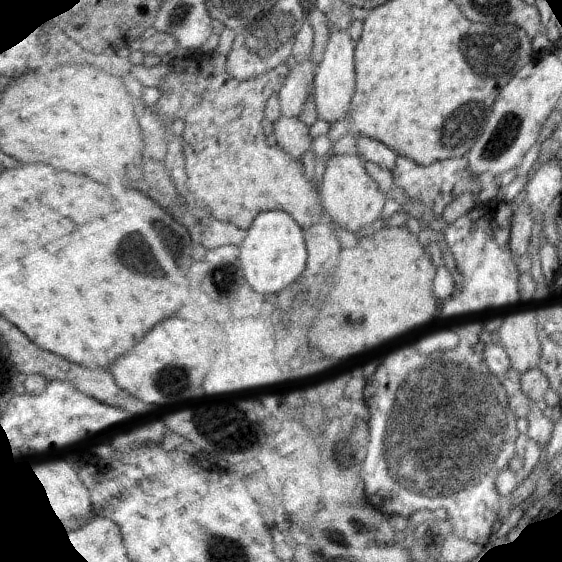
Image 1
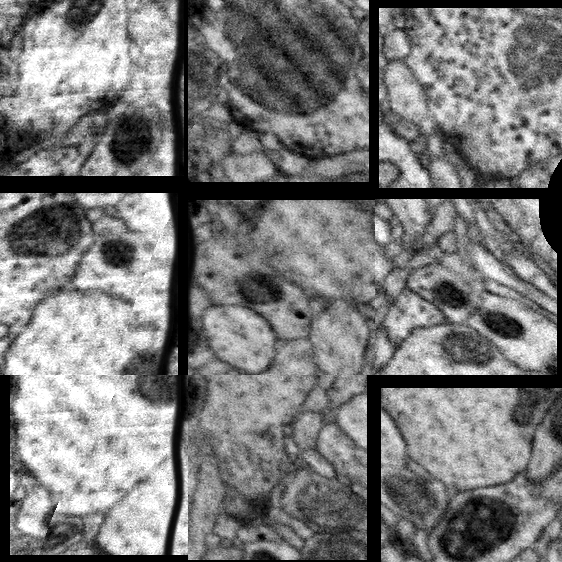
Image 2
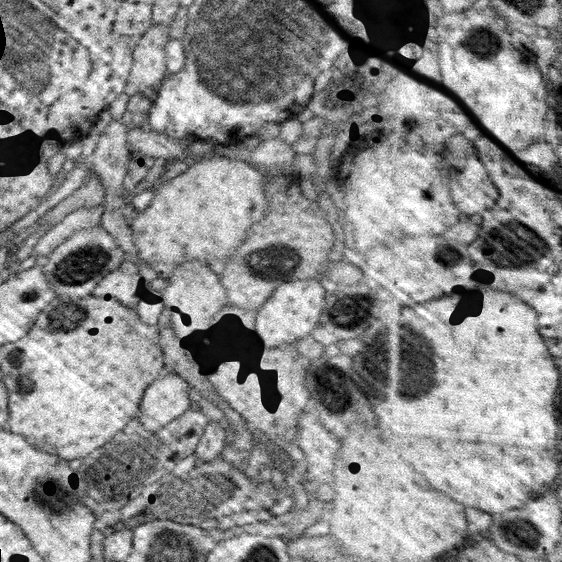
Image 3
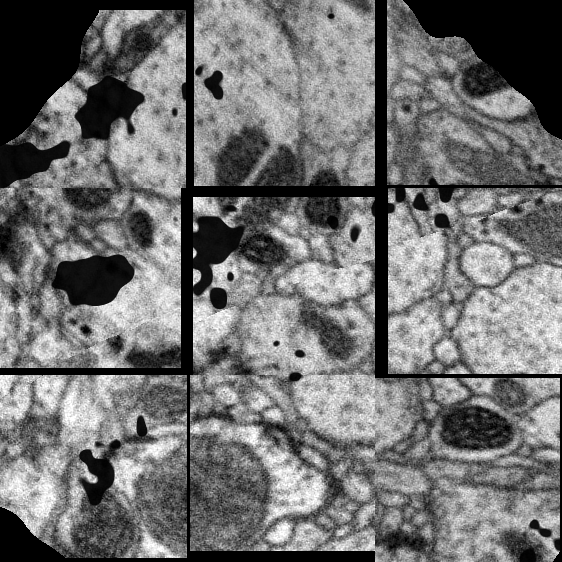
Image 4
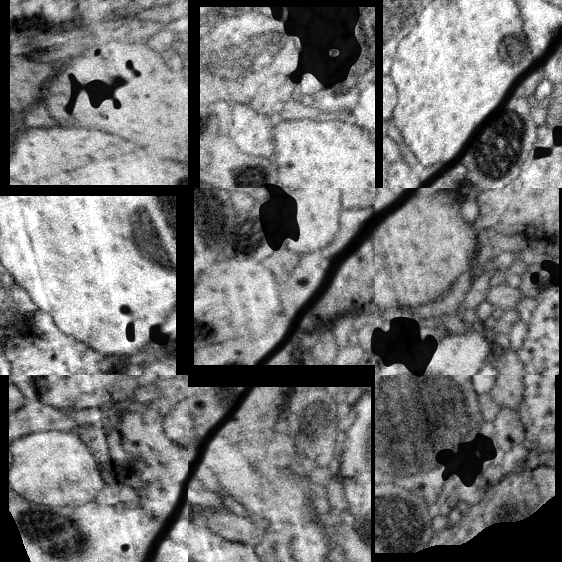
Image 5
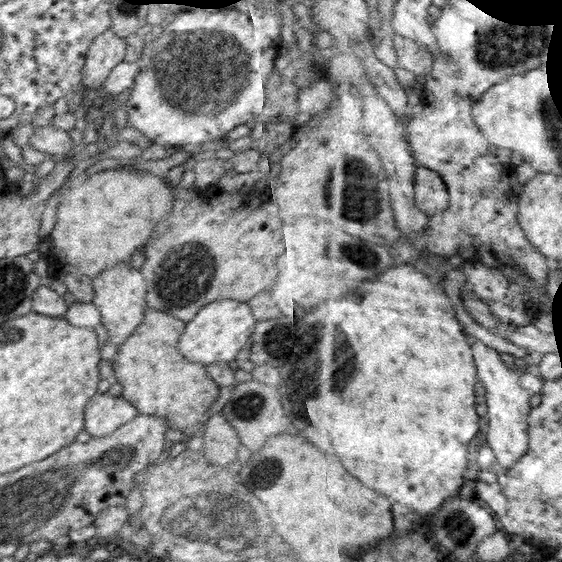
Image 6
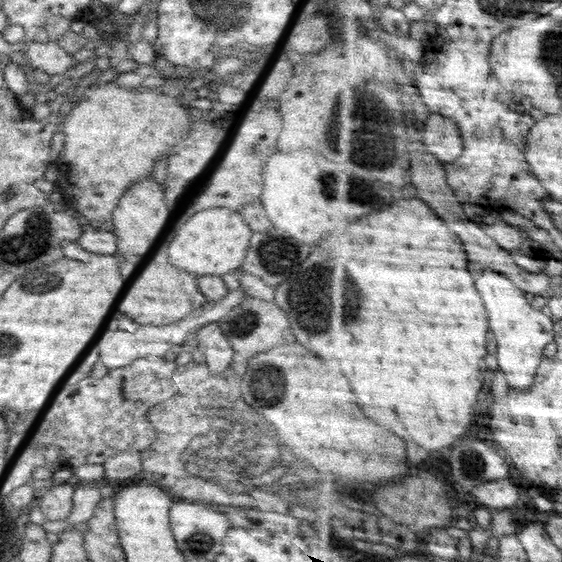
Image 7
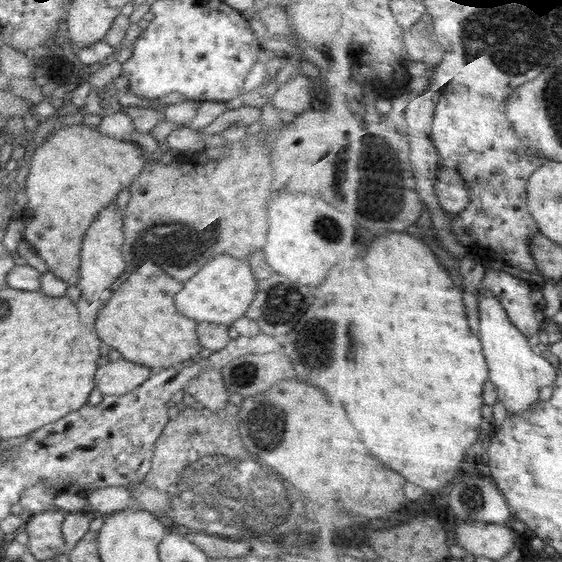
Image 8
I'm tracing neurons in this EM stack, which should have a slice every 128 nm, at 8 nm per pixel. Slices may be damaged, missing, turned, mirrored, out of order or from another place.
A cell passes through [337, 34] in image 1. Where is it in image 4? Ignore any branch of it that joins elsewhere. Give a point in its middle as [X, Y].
[483, 264]

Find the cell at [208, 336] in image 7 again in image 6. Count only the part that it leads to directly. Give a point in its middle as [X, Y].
[221, 444]

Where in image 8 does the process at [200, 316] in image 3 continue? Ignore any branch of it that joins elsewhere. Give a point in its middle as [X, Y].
[102, 261]

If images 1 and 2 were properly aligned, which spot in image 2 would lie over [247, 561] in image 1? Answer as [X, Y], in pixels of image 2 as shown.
[89, 19]

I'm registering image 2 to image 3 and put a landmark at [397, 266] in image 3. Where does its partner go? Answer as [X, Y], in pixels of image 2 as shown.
[162, 278]

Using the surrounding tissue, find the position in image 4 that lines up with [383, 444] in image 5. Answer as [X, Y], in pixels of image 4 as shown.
[166, 487]

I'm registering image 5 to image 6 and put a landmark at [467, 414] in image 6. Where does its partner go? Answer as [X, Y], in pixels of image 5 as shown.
[18, 260]

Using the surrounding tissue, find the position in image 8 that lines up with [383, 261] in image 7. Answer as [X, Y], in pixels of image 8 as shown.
[386, 310]

